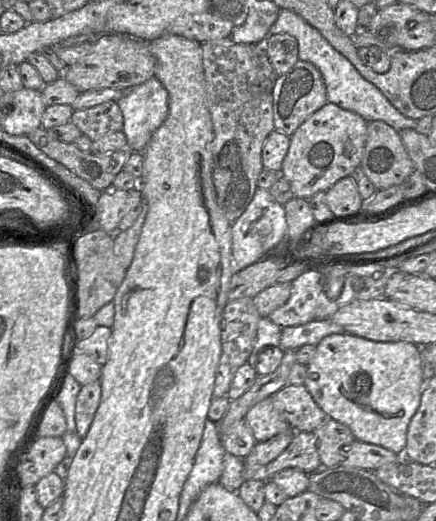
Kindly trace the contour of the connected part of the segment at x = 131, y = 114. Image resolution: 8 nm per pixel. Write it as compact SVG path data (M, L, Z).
M155 76L125 90L117 101L123 114L122 132L133 151L143 152L168 115L168 92Z

